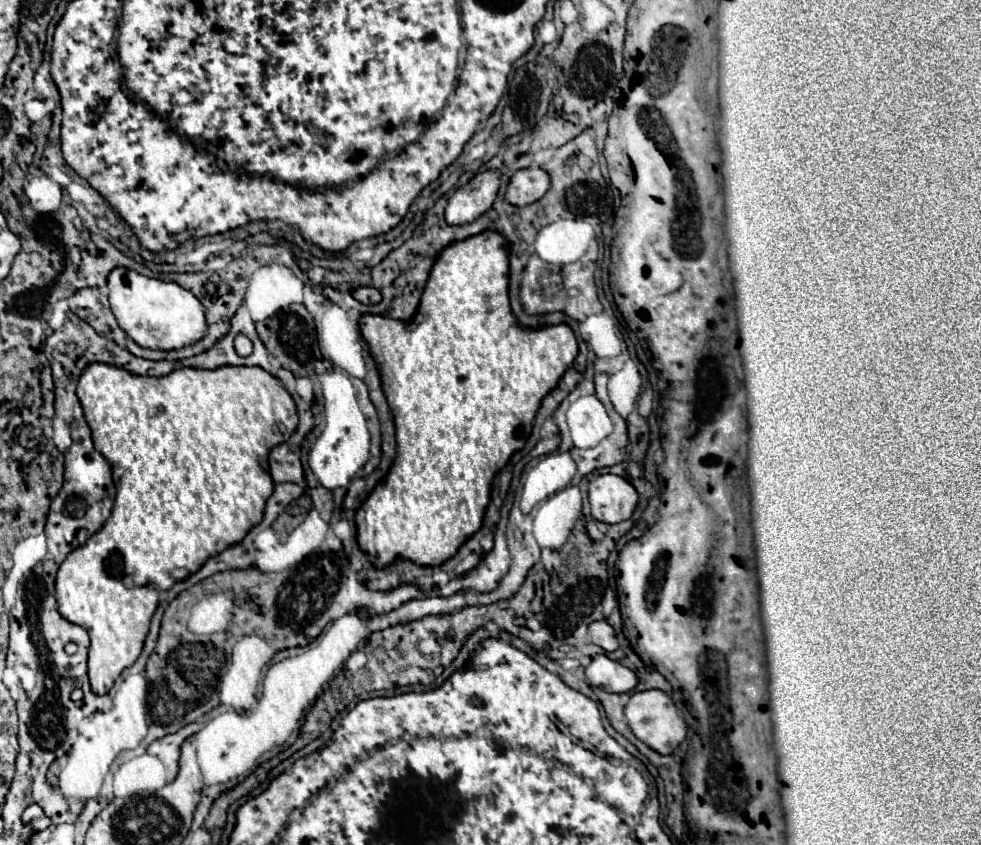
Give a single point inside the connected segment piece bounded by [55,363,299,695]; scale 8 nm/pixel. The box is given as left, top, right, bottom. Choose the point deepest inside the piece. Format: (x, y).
(188, 451)

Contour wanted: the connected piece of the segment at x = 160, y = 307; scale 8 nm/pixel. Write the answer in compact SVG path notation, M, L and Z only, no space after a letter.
M119 267L113 269L107 285L113 317L117 319L119 327L141 347L163 351L181 349L197 343L207 331L201 301L177 283L163 283L159 279L149 279L131 269Z

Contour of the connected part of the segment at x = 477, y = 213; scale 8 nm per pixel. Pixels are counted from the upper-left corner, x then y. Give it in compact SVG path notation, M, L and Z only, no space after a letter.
M485 171L475 175L465 187L457 189L449 207L445 209L445 221L449 225L467 225L487 213L497 197L501 175L497 171Z

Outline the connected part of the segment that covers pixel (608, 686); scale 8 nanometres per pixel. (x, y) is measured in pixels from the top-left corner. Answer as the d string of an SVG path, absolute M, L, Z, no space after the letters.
M595 655L591 659L585 667L585 677L591 685L601 687L607 693L629 693L637 685L637 675L631 669L605 655Z

